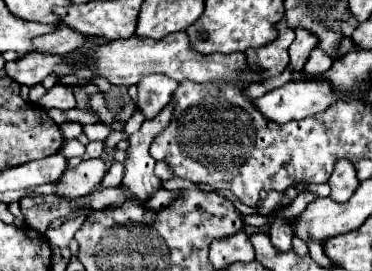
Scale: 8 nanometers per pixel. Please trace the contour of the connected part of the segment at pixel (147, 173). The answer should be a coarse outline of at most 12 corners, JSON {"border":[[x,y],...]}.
{"border":[[173,101],[129,137],[123,185],[159,189],[149,145],[173,117]]}

